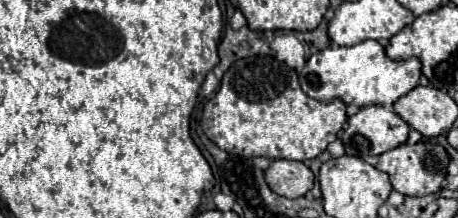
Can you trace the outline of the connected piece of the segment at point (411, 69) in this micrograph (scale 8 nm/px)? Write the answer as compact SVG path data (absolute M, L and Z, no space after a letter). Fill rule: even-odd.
M362 41L358 45L350 47L326 47L318 53L314 53L306 67L300 71L300 85L302 91L322 103L328 103L332 99L342 99L346 105L366 107L366 105L386 105L386 109L392 109L392 105L412 91L418 85L422 63L418 59L408 61L394 61L386 55L384 47L378 41Z

